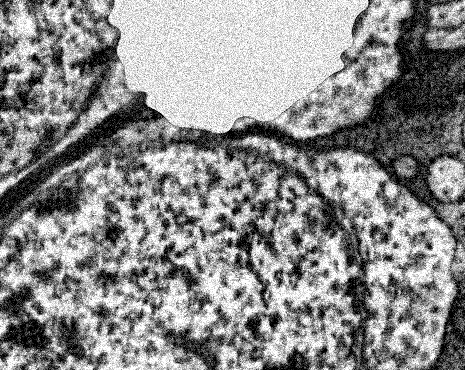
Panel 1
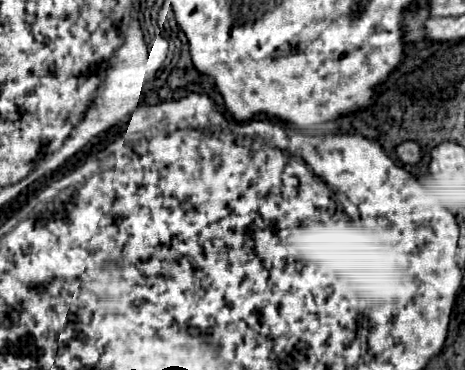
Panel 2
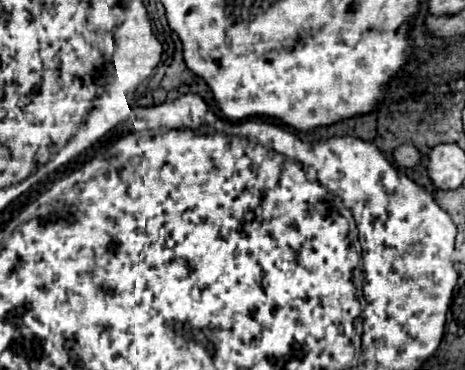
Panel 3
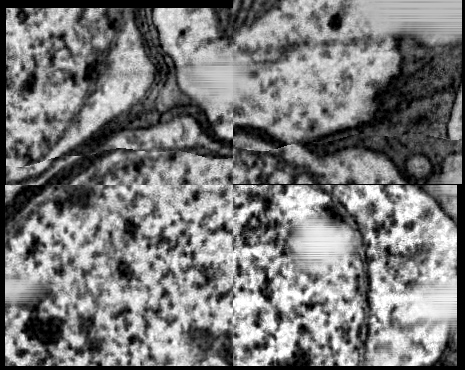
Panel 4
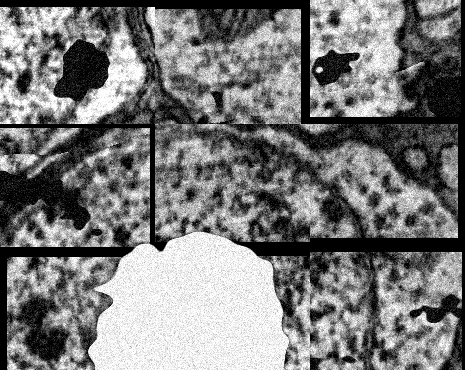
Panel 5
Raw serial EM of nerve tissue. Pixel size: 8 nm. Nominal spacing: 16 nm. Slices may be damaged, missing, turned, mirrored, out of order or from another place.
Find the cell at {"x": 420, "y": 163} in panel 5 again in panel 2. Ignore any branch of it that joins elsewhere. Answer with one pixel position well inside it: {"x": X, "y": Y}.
{"x": 410, "y": 152}

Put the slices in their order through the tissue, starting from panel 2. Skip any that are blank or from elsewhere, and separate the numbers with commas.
2, 1, 3, 4, 5

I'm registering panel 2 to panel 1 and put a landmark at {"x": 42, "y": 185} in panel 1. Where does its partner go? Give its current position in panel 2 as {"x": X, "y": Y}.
{"x": 37, "y": 198}

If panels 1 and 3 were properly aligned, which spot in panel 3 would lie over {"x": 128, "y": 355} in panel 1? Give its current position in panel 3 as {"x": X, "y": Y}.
{"x": 129, "y": 367}

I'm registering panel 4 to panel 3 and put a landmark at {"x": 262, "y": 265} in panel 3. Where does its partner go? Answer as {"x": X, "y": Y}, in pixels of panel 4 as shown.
{"x": 267, "y": 271}

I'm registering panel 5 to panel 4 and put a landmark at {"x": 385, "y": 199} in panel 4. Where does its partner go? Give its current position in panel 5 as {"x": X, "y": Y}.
{"x": 386, "y": 193}

